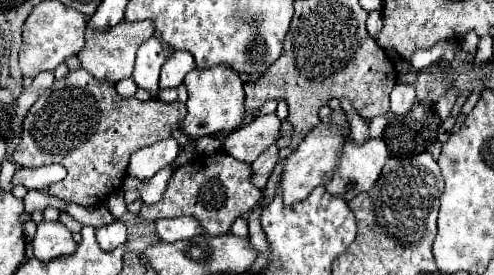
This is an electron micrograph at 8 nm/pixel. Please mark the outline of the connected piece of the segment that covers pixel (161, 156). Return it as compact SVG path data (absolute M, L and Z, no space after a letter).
M166 139L166 141L154 143L150 147L144 147L136 153L132 153L132 159L128 165L128 175L138 177L138 179L150 179L162 167L172 165L176 155L178 155L176 139Z

